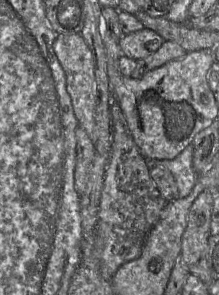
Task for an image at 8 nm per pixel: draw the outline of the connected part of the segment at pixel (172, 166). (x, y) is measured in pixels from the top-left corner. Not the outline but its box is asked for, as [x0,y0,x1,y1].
[149,144,197,198]

